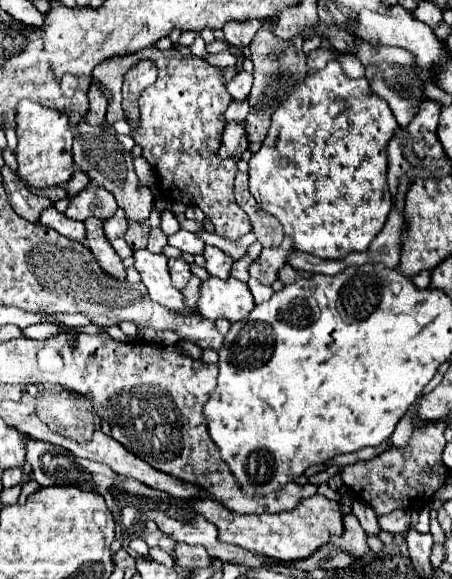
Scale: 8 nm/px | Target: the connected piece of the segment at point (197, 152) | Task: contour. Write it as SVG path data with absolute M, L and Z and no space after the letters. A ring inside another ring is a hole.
M154 46L144 48L134 56L114 56L114 60L104 60L98 64L98 68L94 68L94 78L102 84L106 78L106 88L114 94L106 112L108 124L126 120L132 126L130 136L138 146L142 146L142 156L158 174L158 188L165 200L197 206L210 218L214 230L228 240L238 240L252 230L248 216L234 200L234 176L238 172L238 158L218 158L222 130L226 126L224 112L232 102L232 96L226 92L220 68L210 66L204 58L182 56L176 48L162 52ZM144 58L156 62L158 80L142 92L140 126L134 126L134 122L130 122L122 112L120 86L124 82L124 74Z

